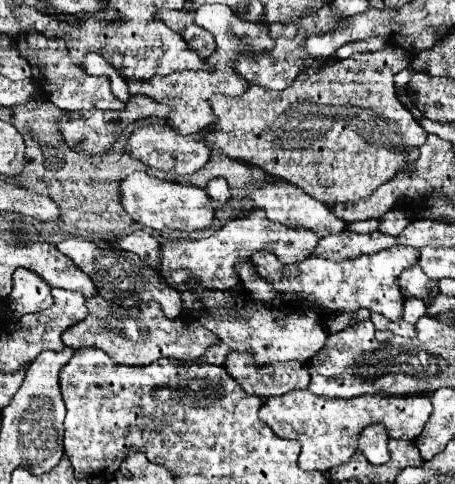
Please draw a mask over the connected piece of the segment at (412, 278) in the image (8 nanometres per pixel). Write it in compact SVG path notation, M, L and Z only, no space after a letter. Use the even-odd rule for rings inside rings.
M410 266L406 270L402 270L400 274L400 290L404 296L408 298L418 298L422 300L426 306L430 306L434 302L434 298L438 296L438 282L428 280L428 276L424 276L420 266Z

